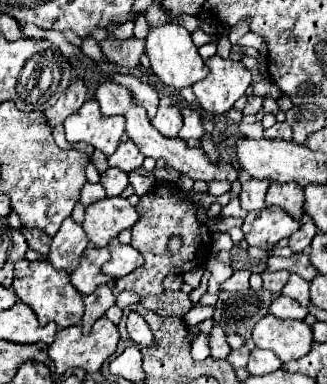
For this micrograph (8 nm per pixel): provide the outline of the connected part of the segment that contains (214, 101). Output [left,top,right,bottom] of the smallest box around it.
[193,56,251,114]

